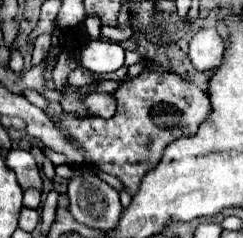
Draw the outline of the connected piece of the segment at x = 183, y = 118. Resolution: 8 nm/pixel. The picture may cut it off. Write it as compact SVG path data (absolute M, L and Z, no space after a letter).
M150 60L142 62L146 62L148 68L138 78L122 82L116 90L118 112L114 118L96 122L96 116L80 120L64 114L60 122L60 128L78 140L80 148L84 148L90 164L102 172L118 176L130 196L140 188L142 176L160 162L166 146L180 136L194 136L212 110L208 96L196 84L164 70L160 64Z

